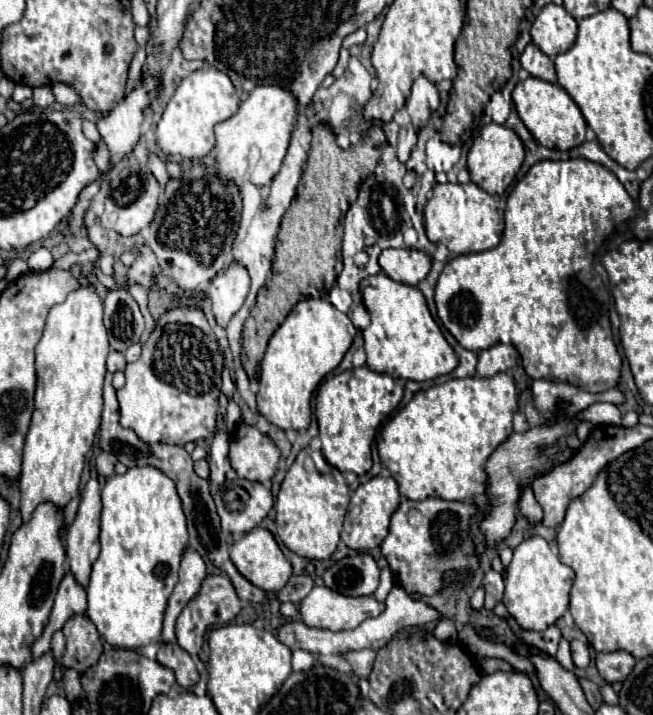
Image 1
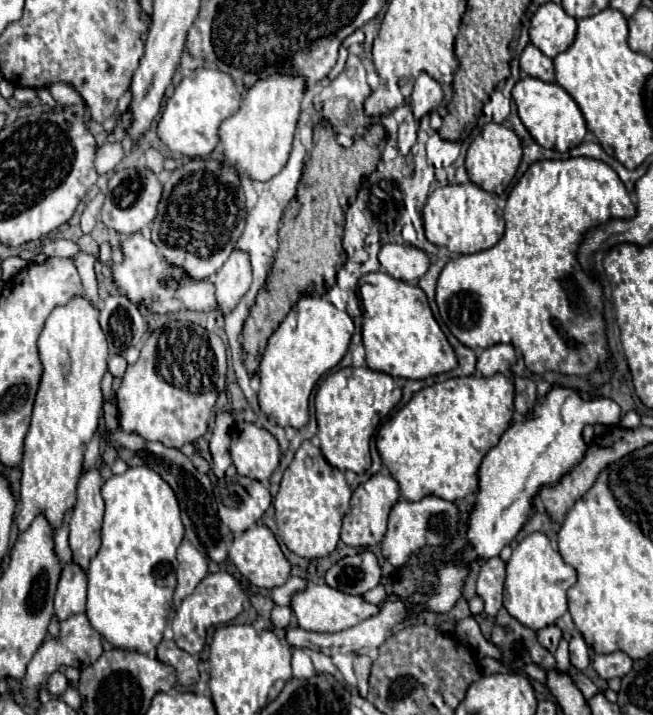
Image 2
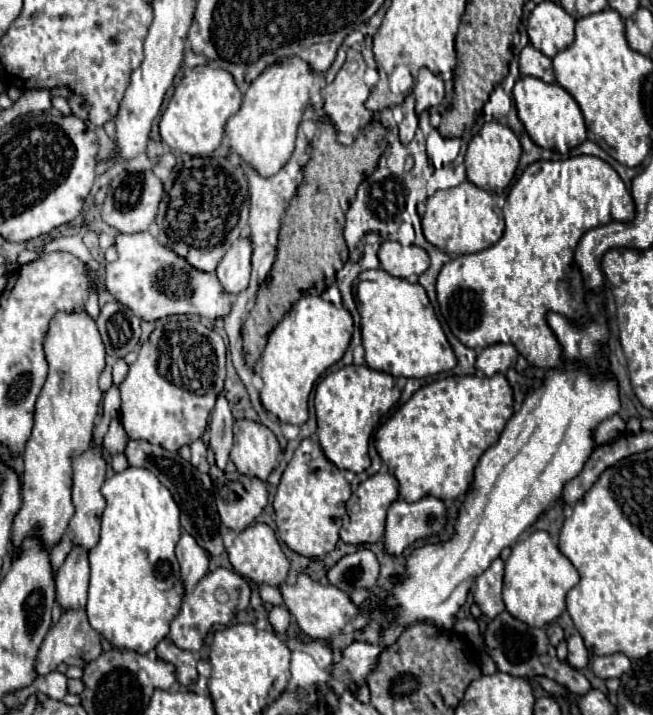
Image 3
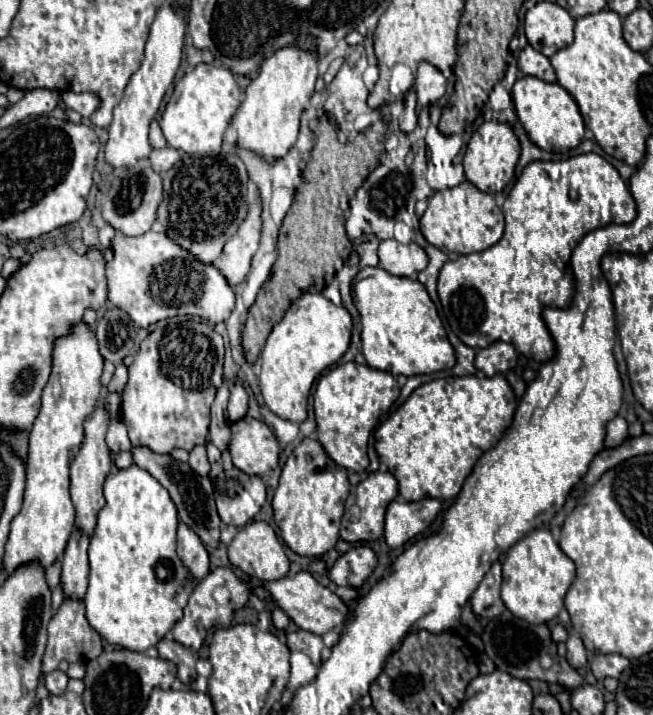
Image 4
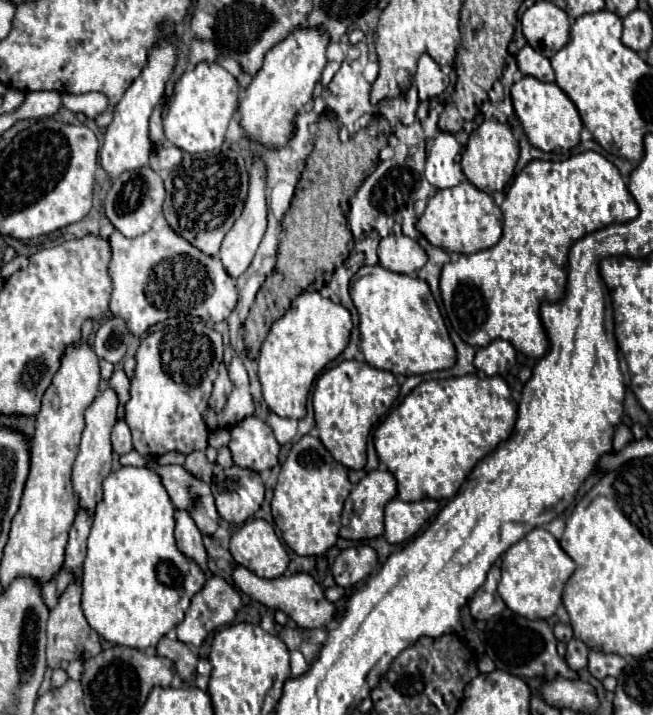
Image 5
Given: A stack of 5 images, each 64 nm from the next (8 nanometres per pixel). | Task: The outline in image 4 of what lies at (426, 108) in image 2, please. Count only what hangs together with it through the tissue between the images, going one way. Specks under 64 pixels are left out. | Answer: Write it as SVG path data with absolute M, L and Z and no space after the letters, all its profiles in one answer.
M422 62L418 66L418 72L416 72L414 90L418 94L416 110L420 112L424 106L432 106L444 96L444 92L446 92L446 78L442 76L440 70L430 66L428 62Z

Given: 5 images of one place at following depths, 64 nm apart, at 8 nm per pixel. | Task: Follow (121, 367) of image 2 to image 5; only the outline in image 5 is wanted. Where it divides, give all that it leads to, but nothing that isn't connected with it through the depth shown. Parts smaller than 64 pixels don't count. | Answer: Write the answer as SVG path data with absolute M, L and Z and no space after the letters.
M116 370L116 372L112 374L112 378L108 380L108 386L118 394L119 405L117 409L117 419L124 420L124 406L126 400L128 400L128 388L130 388L130 380L128 380L126 372L124 372L124 370Z

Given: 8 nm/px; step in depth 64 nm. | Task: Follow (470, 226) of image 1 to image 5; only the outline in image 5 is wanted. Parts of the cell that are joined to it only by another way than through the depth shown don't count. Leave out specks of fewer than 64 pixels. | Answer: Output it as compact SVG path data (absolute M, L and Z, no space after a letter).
M460 182L454 188L438 190L420 216L416 228L426 236L432 246L438 246L446 252L472 254L486 248L492 248L502 236L502 212L496 206L494 198L478 190L470 182Z

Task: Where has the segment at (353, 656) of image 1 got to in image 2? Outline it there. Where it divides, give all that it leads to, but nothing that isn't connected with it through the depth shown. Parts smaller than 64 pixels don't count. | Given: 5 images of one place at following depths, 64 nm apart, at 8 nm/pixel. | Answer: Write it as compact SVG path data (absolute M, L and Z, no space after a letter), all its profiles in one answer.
M366 654L354 656L354 672L358 680L358 691L361 696L367 696L369 690L368 674L372 668L372 658Z

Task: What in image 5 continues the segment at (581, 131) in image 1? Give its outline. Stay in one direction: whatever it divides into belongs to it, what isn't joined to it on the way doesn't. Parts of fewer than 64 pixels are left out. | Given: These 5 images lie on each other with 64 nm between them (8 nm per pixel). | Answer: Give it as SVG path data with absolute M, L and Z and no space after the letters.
M524 76L522 80L518 80L512 86L510 94L512 94L514 112L520 118L524 132L532 146L548 152L548 142L562 150L572 150L580 142L580 132L582 132L584 124L580 120L580 114L578 114L574 102L566 96L566 92L558 84L540 82L534 76Z

